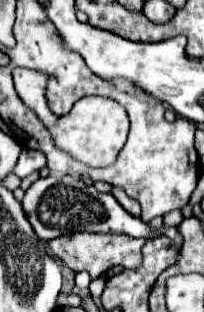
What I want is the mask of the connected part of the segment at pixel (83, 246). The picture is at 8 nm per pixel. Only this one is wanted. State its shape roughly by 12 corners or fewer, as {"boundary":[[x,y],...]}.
{"boundary":[[78,231],[48,241],[74,273],[92,279],[142,263],[146,239]]}

